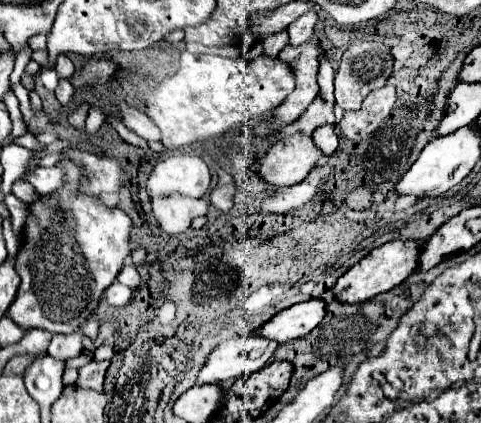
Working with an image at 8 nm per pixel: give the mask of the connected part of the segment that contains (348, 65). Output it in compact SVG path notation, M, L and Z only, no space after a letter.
M360 41L350 45L342 55L338 75L336 75L336 103L344 111L358 109L370 91L386 85L390 75L392 75L392 55L388 45L380 41Z

